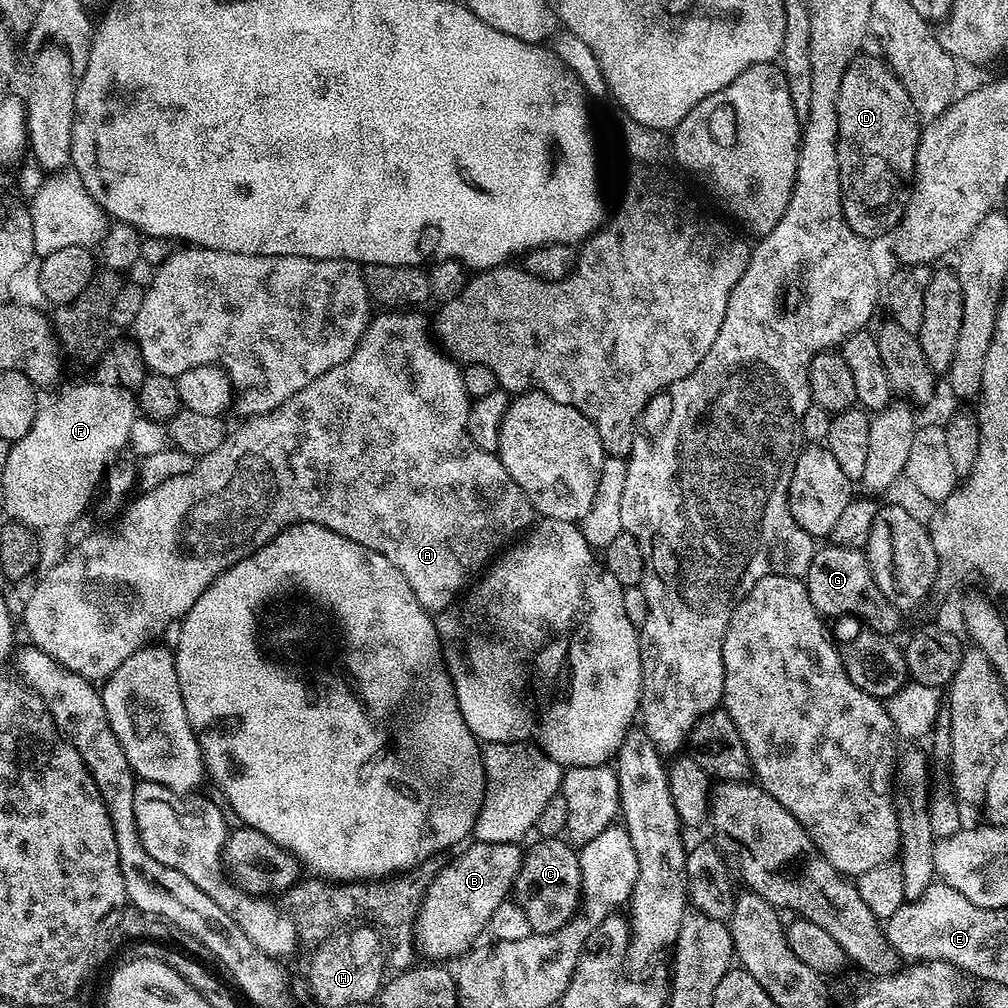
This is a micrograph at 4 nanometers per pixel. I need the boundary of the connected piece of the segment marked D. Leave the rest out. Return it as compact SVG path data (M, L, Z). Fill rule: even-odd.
M861 54L850 62L846 74L842 74L842 90L838 90L838 174L842 190L842 210L850 230L863 240L875 242L879 236L893 231L904 217L904 206L916 174L916 147L922 131L921 121L910 102L910 94L902 86L892 69L879 55Z

